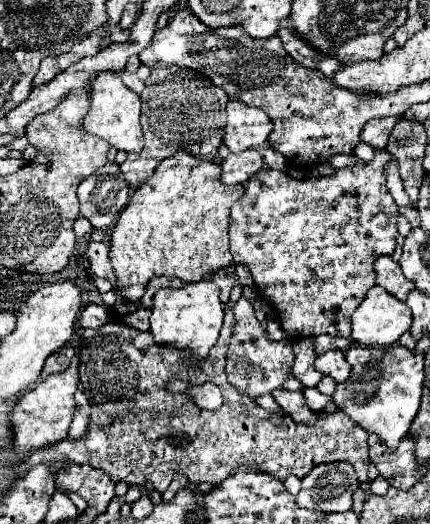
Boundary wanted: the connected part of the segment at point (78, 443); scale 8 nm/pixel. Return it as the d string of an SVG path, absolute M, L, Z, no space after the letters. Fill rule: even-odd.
M112 322L106 324L104 328L98 328L98 330L84 330L84 346L78 350L78 354L80 354L80 382L82 382L84 392L86 392L86 396L88 396L88 400L90 400L90 406L92 406L92 416L90 416L88 432L86 432L84 438L80 438L80 440L62 440L62 442L58 442L56 446L44 446L42 450L34 450L34 452L32 452L28 458L24 458L24 462L18 466L18 476L24 476L32 466L36 466L36 464L40 464L40 462L46 464L46 466L52 464L52 462L78 462L78 464L90 464L90 466L94 466L94 468L106 472L112 482L124 480L124 482L128 482L128 484L138 484L138 486L152 484L154 490L164 492L164 490L168 488L168 484L172 482L172 476L174 476L176 472L186 474L188 480L194 482L194 484L206 482L206 484L218 486L218 484L222 484L222 482L234 472L234 468L238 468L238 466L242 466L242 468L252 468L252 470L262 470L264 474L270 474L270 476L274 476L274 478L278 478L278 480L284 480L284 478L290 476L290 474L294 474L294 476L298 476L298 478L304 478L314 466L318 466L318 464L322 464L322 462L324 462L324 464L326 464L326 462L348 462L348 464L352 464L352 466L356 468L360 482L366 482L366 480L368 480L368 444L366 444L368 434L366 434L366 430L362 430L360 426L354 426L354 422L350 422L350 418L348 418L346 414L342 414L342 410L336 412L336 414L332 414L332 416L322 414L322 420L320 420L318 426L302 426L302 424L296 424L288 414L284 414L284 410L278 410L278 414L266 412L266 410L260 408L254 400L246 398L244 394L238 394L236 388L232 388L232 386L222 386L222 384L228 384L226 374L224 374L224 360L226 360L228 344L230 344L230 338L218 338L216 346L210 350L210 354L208 354L198 366L182 366L182 354L178 354L178 350L170 350L170 346L158 346L158 344L154 342L154 338L152 338L150 332L140 332L140 330L132 328L132 326L112 324ZM172 380L184 380L184 382L188 382L188 384L192 384L192 386L194 386L194 384L204 384L204 382L220 384L220 386L222 386L222 394L224 394L224 404L222 404L220 408L216 408L216 410L202 410L202 408L198 408L198 406L192 402L192 398L190 398L186 392L184 392L184 394L174 394L174 392L170 392L166 386L168 386L168 382L172 382Z

